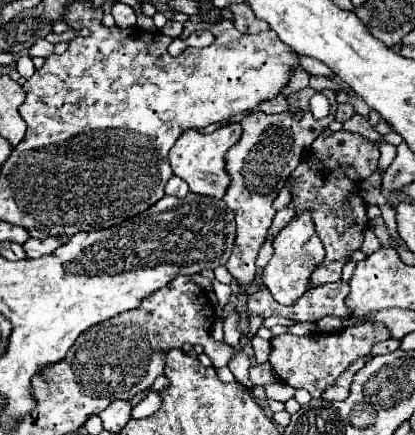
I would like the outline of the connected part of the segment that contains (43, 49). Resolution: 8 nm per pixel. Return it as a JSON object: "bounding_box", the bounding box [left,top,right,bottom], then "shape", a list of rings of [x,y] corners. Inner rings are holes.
{"bounding_box":[29,39,53,57],"shape":[[[37,39],[35,45],[29,49],[31,57],[49,57],[53,53],[53,45],[45,39]]]}

